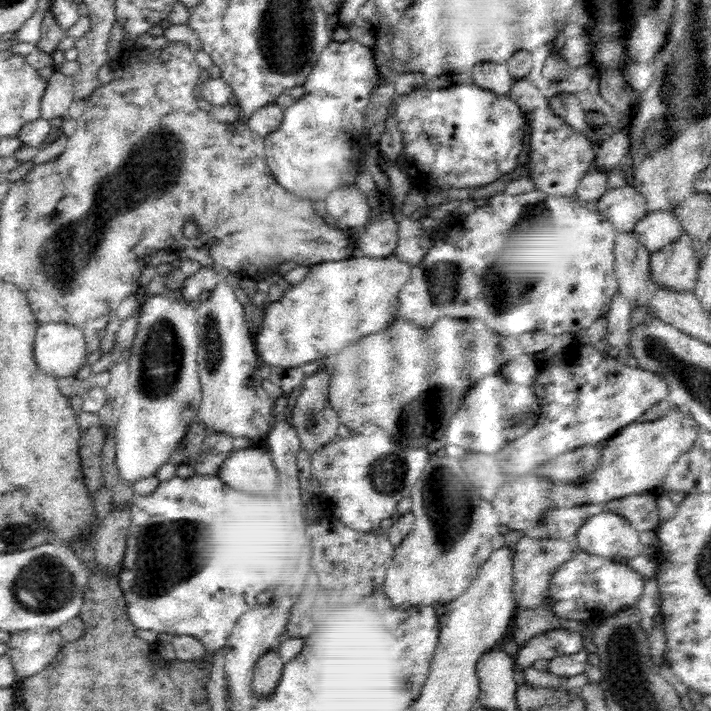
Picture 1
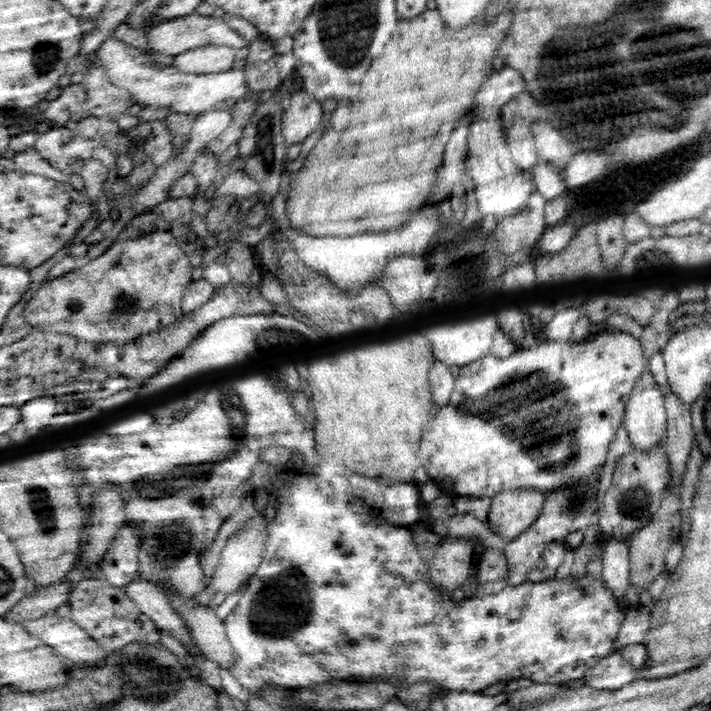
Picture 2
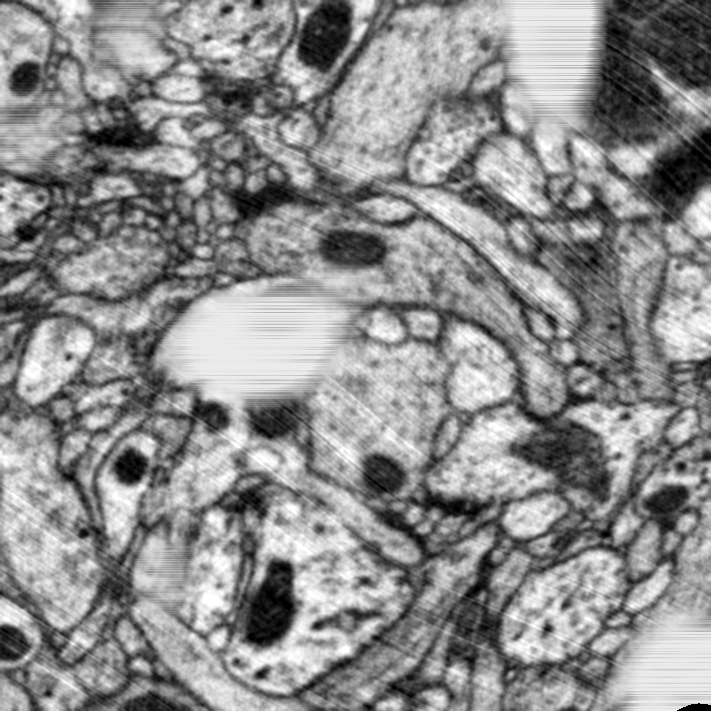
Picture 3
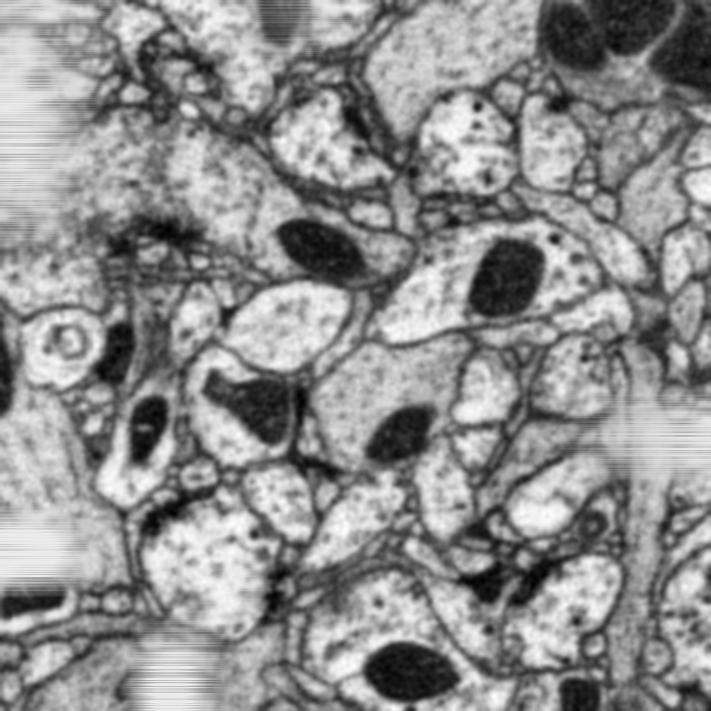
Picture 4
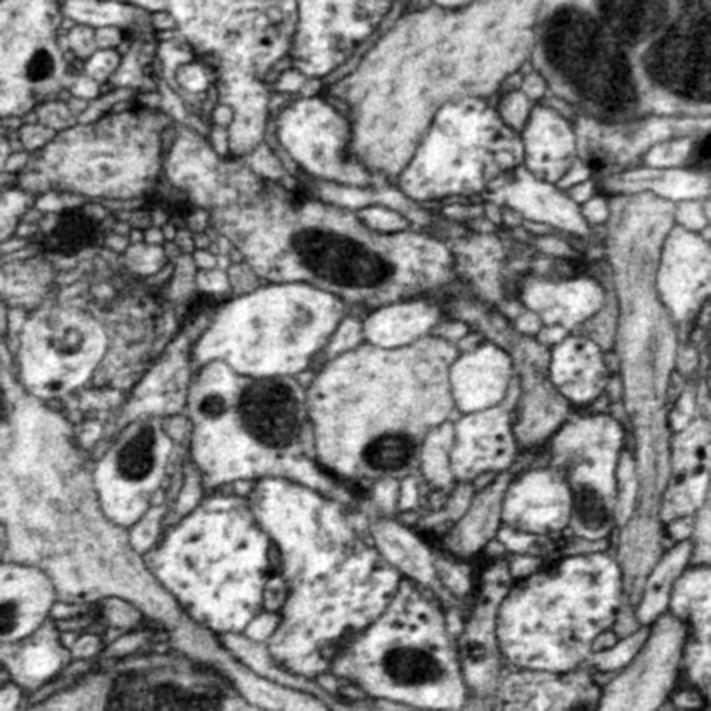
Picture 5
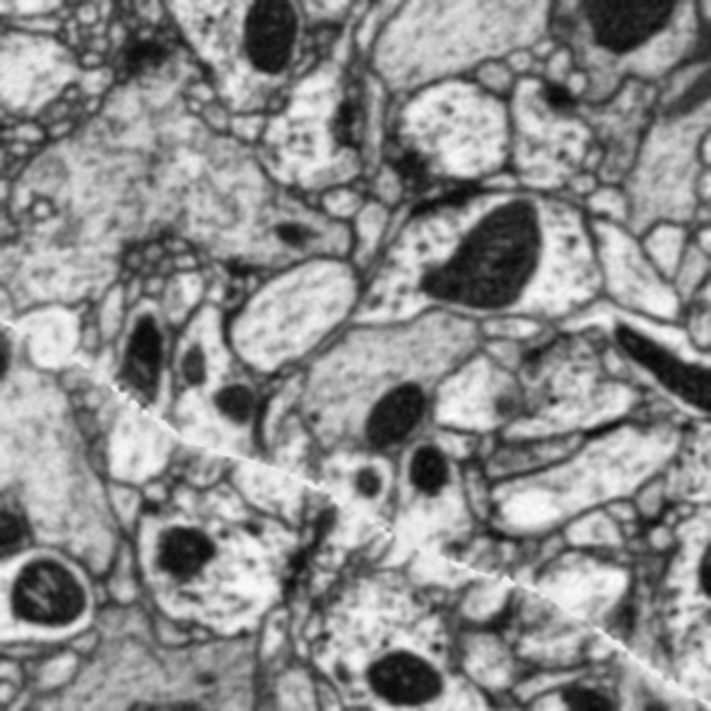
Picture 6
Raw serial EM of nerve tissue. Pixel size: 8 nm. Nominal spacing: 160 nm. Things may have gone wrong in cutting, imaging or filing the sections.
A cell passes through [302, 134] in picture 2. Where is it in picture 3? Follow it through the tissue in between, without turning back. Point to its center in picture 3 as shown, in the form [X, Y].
[297, 129]

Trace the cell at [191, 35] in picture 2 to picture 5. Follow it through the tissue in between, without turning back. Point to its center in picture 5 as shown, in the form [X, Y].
[92, 12]

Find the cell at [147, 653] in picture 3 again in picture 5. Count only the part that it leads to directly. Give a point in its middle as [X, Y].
[122, 617]

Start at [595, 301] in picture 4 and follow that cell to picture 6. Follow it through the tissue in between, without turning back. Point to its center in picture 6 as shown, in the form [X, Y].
[660, 356]

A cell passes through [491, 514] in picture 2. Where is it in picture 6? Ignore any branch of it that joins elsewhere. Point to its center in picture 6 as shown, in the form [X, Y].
[614, 465]

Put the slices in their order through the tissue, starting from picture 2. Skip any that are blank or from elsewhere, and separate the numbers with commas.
2, 3, 5, 4, 6, 1

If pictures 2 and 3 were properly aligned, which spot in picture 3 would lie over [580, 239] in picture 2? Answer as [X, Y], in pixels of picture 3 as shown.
[598, 242]

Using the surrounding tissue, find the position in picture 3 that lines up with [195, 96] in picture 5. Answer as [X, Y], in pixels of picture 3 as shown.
[192, 114]

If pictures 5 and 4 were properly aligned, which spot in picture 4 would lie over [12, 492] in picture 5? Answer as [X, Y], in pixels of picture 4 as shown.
[12, 492]

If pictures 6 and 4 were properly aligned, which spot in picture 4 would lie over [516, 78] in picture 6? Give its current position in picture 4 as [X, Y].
[520, 87]

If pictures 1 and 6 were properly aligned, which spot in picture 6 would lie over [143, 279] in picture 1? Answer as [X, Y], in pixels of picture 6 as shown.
[132, 274]

